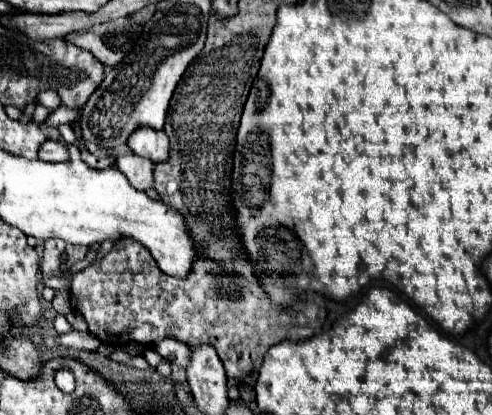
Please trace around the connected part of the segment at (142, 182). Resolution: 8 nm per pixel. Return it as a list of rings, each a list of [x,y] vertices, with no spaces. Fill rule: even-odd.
[[[126,154],[116,160],[116,166],[120,172],[128,178],[128,182],[136,190],[150,190],[154,188],[154,164],[146,158],[140,158],[136,154]]]

